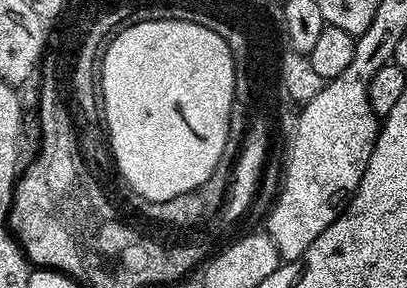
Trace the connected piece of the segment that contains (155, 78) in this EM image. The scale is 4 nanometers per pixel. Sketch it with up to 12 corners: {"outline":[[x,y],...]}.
{"outline":[[193,21],[101,55],[109,151],[149,202],[222,160],[235,61]]}

